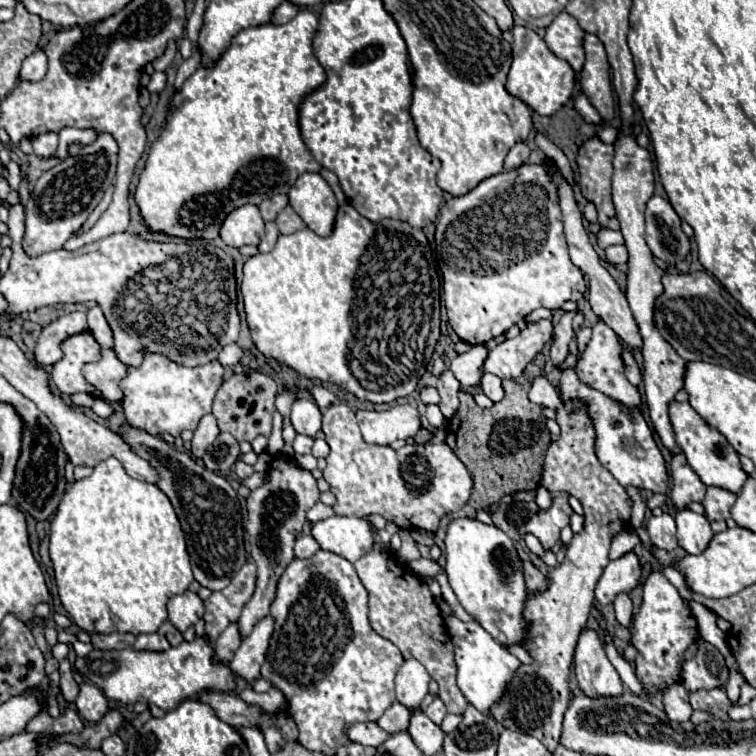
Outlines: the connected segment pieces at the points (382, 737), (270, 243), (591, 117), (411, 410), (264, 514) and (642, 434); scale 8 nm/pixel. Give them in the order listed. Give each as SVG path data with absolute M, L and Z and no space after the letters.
M360 722L348 726L348 738L352 742L364 744L364 746L380 746L388 740L388 732L382 730L376 722Z
M268 222L268 224L266 224L266 234L264 234L264 238L262 238L262 242L260 242L258 250L260 250L260 252L270 252L270 250L274 248L274 244L276 244L278 236L280 236L278 226L276 226L274 222Z
M576 94L574 106L576 106L576 110L584 116L586 122L590 122L590 124L600 124L600 122L602 122L602 118L600 118L598 112L596 112L596 108L588 102L588 98L586 98L584 94Z
M396 404L390 410L358 410L356 412L362 436L368 444L390 444L398 438L406 440L420 430L418 410L410 404Z
M290 458L272 460L268 470L268 482L262 488L252 490L248 498L246 530L250 534L250 552L258 566L258 582L252 600L244 606L238 618L240 638L246 638L256 626L256 622L268 616L268 608L276 594L278 578L284 572L284 568L294 560L294 540L306 524L306 512L318 502L318 498L320 490L316 486L316 478L308 470L296 466Z
M564 370L560 378L560 390L564 398L582 398L588 402L590 418L594 420L596 428L596 454L598 460L610 474L622 484L622 486L636 486L636 488L648 488L652 492L668 492L668 472L664 464L664 456L658 450L652 430L648 428L642 414L634 408L624 408L612 398L600 394L598 390L582 384L576 376L576 372Z

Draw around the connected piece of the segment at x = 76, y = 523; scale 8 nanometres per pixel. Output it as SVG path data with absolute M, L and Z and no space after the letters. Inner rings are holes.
M116 458L100 462L92 476L76 480L64 494L50 526L50 560L62 606L88 634L156 632L168 618L168 600L186 592L194 580L186 538L168 496L156 484L128 476Z

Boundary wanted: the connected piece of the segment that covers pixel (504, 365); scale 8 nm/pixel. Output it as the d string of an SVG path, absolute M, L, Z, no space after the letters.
M538 320L526 326L516 338L498 344L484 360L484 372L500 378L518 378L526 364L552 340L552 322Z

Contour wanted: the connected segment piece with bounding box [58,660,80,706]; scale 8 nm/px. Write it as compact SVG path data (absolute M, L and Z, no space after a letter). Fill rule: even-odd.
M62 660L58 670L60 670L60 690L62 690L62 696L64 696L66 704L70 706L70 704L74 704L80 686L78 686L78 682L72 676L72 666L70 666L68 660Z

